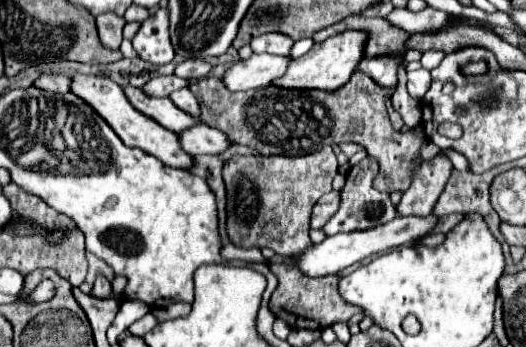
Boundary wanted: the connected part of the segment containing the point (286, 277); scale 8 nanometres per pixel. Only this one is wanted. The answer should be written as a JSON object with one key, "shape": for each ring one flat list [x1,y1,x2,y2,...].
{"shape":[[273,263,269,265,269,269,277,275,279,279,279,287,275,289,275,293,271,295,271,311,283,319,289,327,293,329,325,329,333,323,347,323,353,315,357,315,357,307,347,305,339,295,337,295,337,279,335,275,327,275,327,277,307,277,303,275,303,271,297,271,297,267,291,265,283,265,283,263]]}

